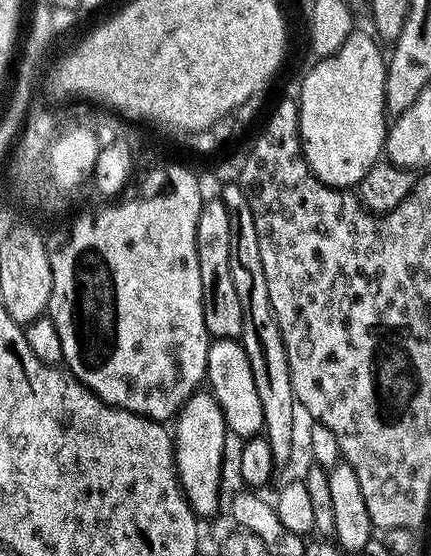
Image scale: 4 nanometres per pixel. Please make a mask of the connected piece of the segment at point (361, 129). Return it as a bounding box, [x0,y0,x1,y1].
[297,30,387,189]

